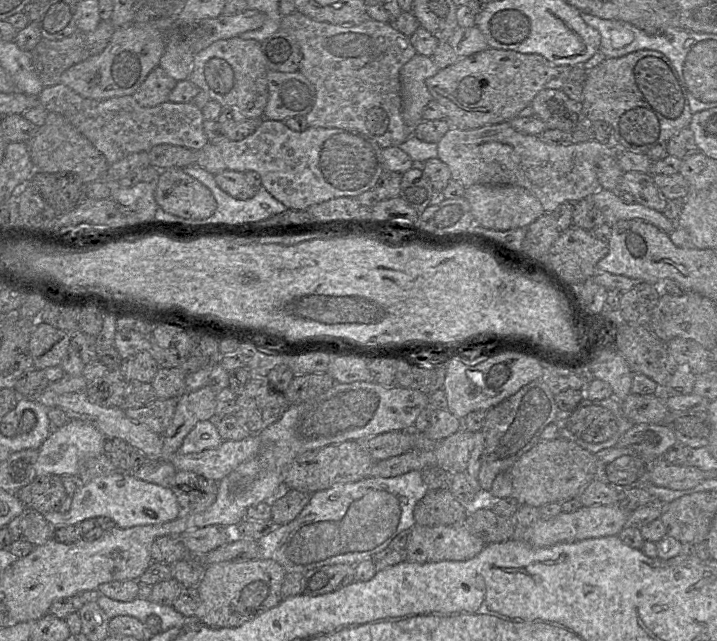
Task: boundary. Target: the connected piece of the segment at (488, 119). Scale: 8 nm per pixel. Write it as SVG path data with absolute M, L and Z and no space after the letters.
M489 47L439 69L436 75L426 80L426 86L432 100L443 107L450 128L469 130L500 124L517 117L552 79L583 83L586 73L582 66L557 66L538 54Z

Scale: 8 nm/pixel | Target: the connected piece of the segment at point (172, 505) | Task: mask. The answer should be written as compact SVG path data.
M115 471L87 480L71 497L72 506L68 512L42 514L54 528L80 525L87 519L97 517L110 518L120 528L131 528L163 524L173 521L183 514L172 488L141 480L133 473L123 471Z

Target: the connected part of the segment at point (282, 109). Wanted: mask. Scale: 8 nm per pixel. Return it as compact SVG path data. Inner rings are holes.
M268 70L268 102L263 112L263 118L274 121L284 121L294 116L306 116L315 103L314 85L299 71L283 73Z

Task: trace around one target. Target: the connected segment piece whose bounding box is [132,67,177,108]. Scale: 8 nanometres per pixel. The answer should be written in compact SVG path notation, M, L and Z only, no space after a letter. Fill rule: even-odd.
M156 67L132 96L140 106L151 108L167 102L176 84L177 81L169 77L162 68Z

